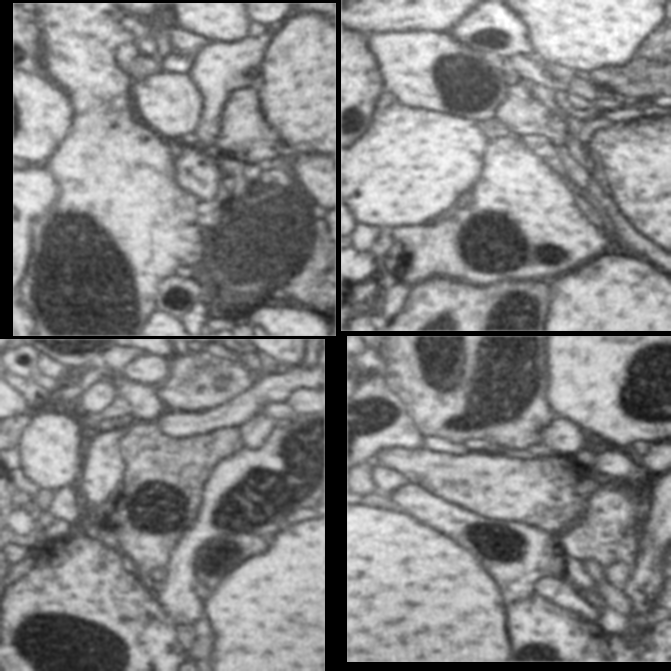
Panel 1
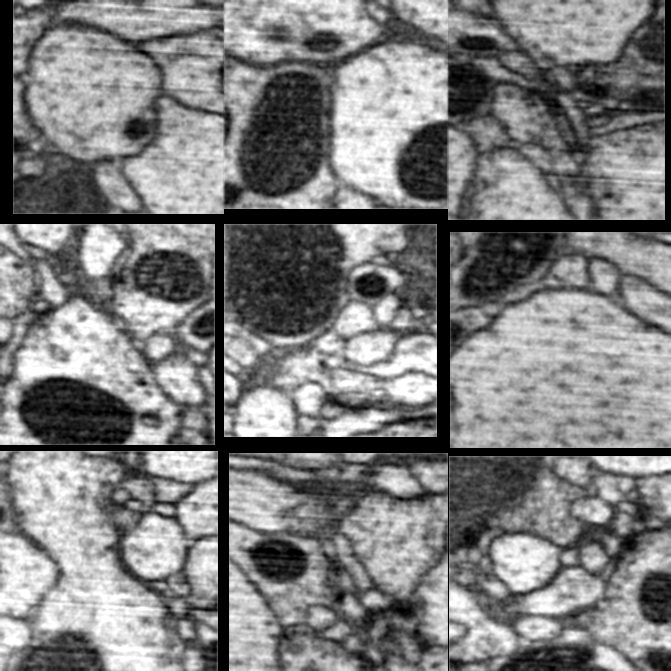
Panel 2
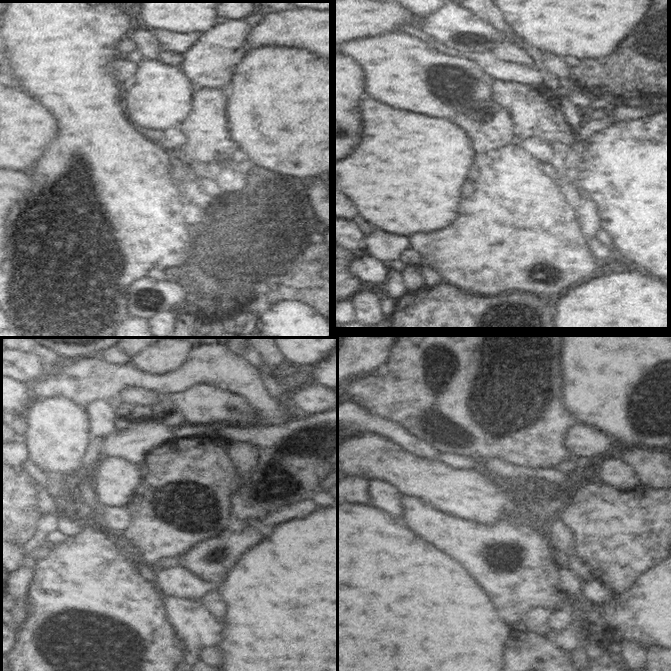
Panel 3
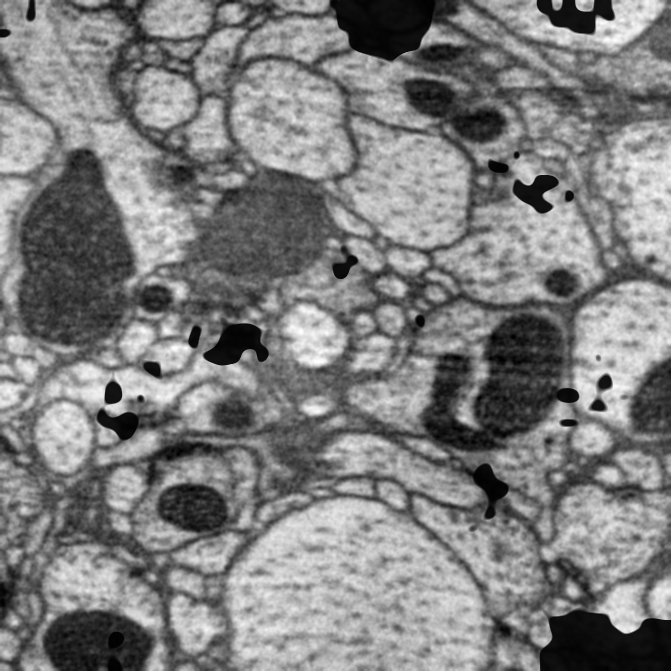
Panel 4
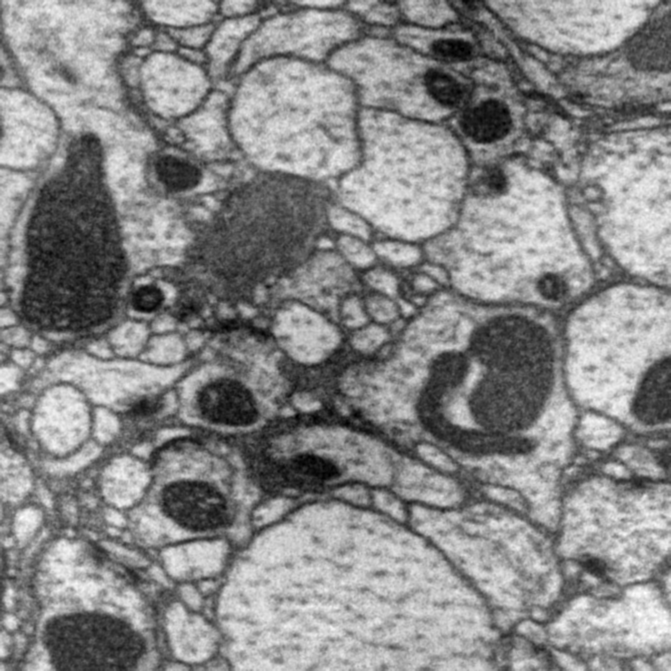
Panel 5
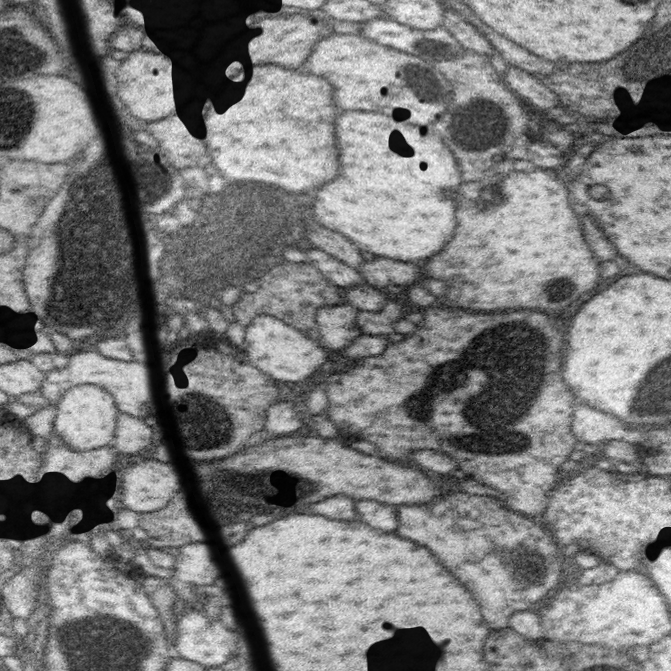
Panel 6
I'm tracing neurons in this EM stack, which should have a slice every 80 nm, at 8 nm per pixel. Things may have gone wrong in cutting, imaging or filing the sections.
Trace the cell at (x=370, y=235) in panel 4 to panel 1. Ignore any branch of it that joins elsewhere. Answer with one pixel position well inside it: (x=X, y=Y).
(x=319, y=173)

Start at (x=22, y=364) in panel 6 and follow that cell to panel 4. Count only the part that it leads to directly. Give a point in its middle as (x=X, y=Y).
(x=2, y=394)

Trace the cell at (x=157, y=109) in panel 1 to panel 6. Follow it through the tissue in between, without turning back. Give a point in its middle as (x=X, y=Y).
(x=154, y=87)

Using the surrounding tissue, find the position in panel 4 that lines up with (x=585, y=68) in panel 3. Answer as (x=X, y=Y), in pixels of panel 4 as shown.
(x=605, y=67)

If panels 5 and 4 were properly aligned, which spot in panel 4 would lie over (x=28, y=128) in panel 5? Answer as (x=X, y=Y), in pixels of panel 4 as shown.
(x=24, y=138)

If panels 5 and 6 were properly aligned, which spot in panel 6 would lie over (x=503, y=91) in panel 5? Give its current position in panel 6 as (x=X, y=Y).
(x=494, y=96)

